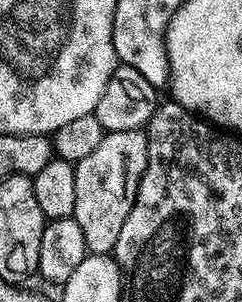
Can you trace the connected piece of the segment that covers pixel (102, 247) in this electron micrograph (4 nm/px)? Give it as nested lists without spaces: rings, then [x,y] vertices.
[[[142,129],[106,132],[87,158],[75,164],[75,210],[72,217],[83,230],[86,253],[110,255],[127,214],[131,214],[137,197],[137,187],[147,170],[148,135]]]

